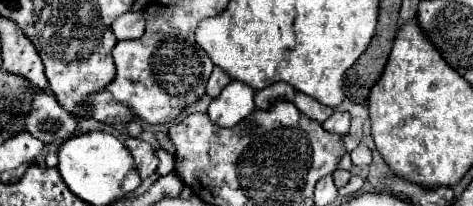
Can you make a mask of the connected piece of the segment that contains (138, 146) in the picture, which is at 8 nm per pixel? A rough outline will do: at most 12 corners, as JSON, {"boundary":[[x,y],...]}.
{"boundary":[[128,137],[140,177],[150,177],[158,167],[154,147],[142,139]]}

